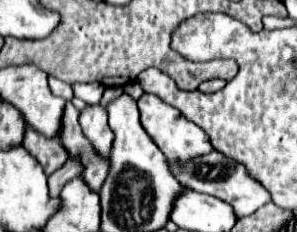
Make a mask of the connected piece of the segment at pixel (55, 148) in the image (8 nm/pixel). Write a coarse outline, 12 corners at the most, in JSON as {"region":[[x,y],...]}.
{"region":[[26,129],[22,147],[52,175],[68,159],[58,139]]}

